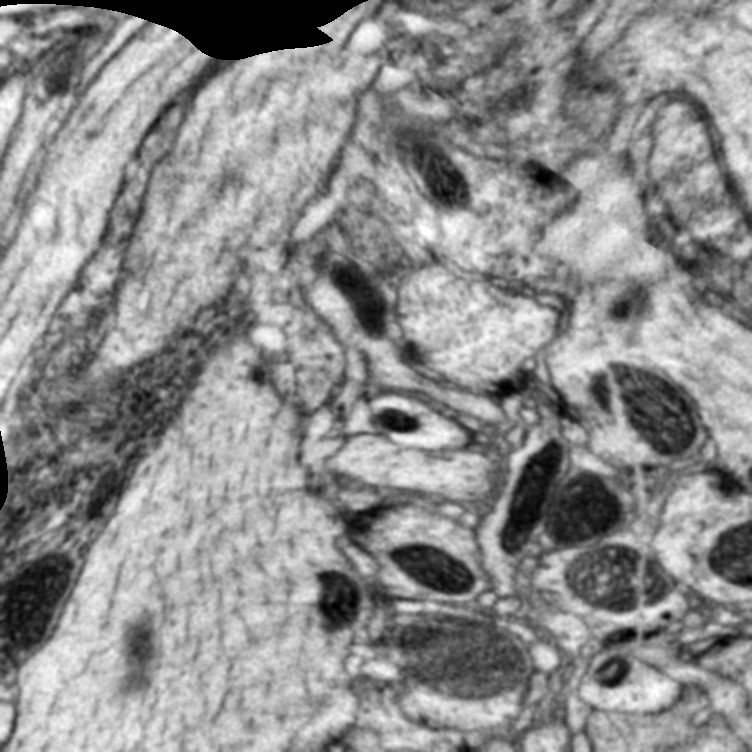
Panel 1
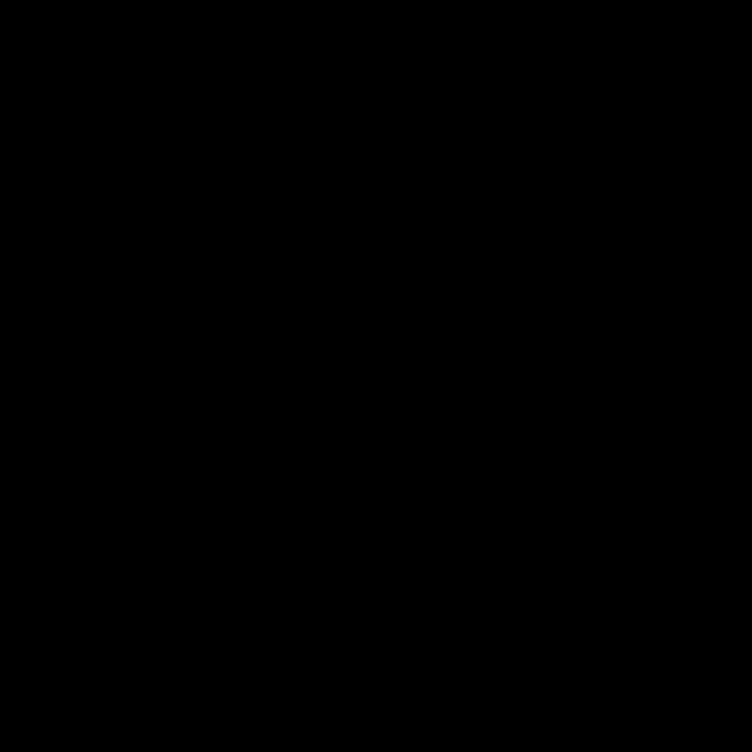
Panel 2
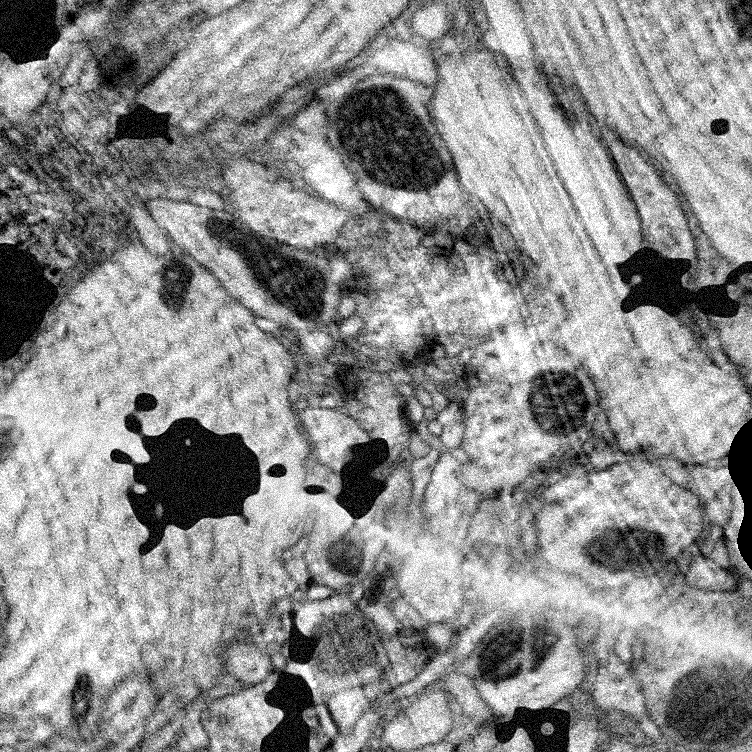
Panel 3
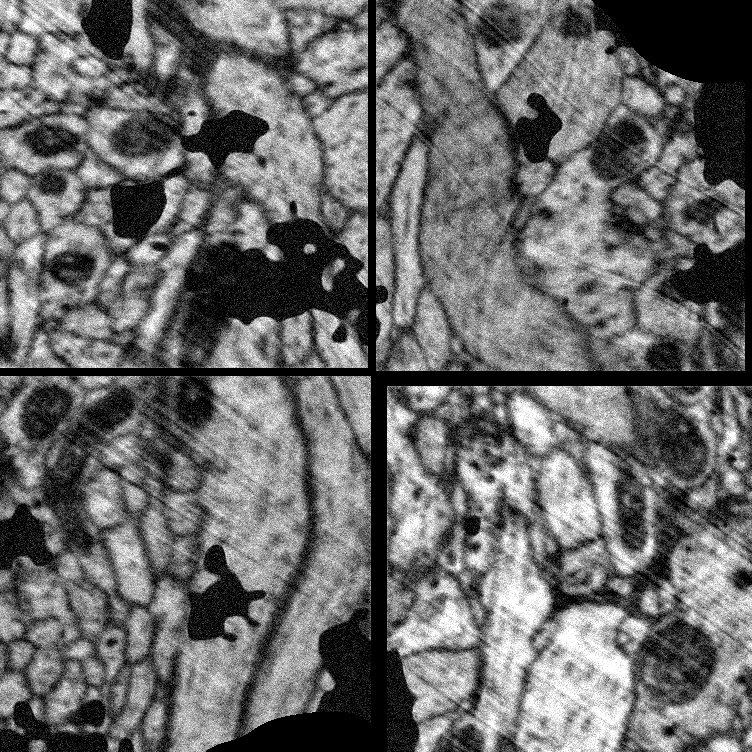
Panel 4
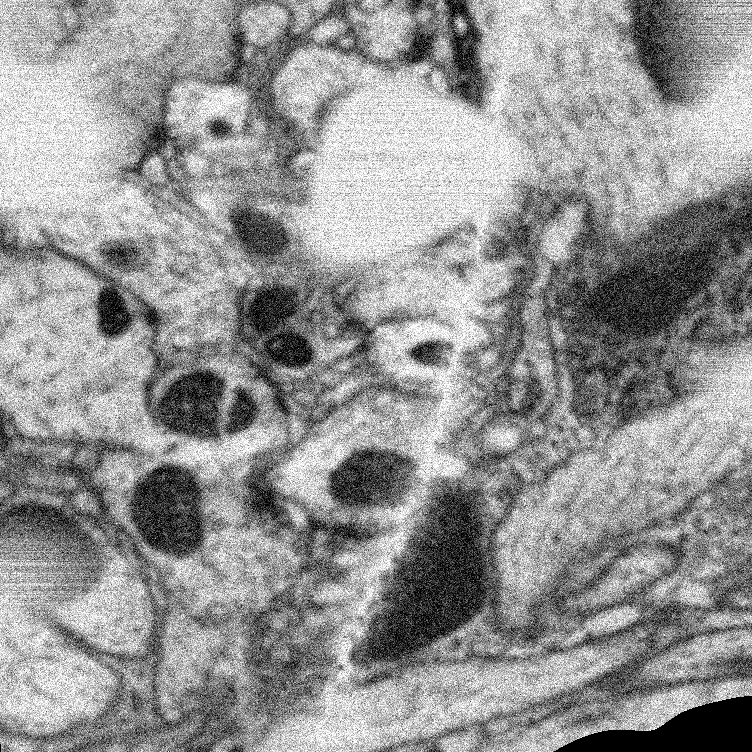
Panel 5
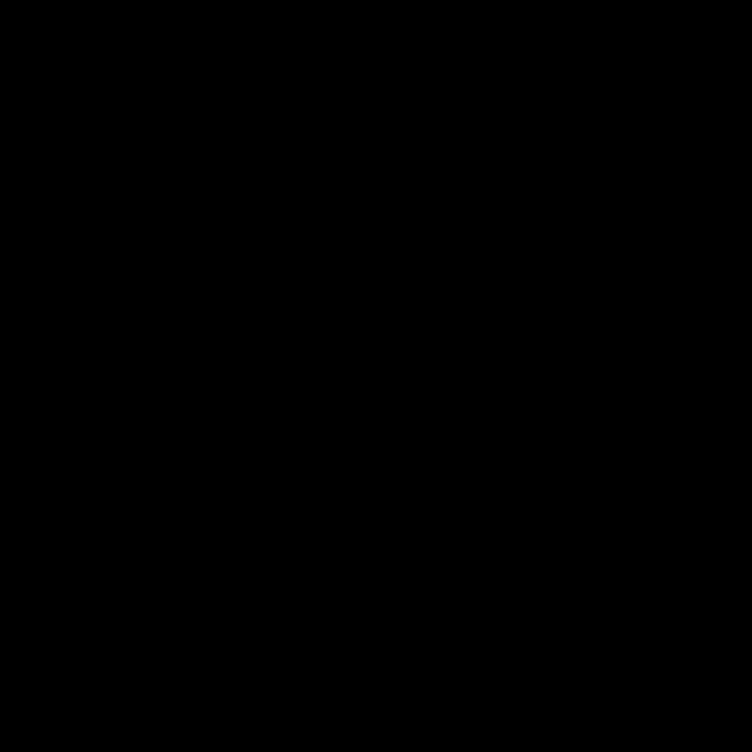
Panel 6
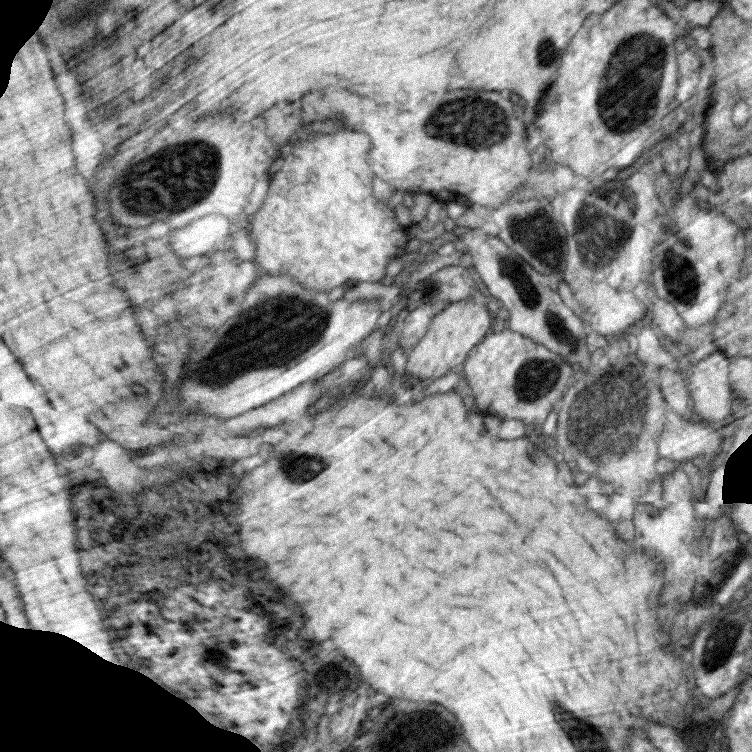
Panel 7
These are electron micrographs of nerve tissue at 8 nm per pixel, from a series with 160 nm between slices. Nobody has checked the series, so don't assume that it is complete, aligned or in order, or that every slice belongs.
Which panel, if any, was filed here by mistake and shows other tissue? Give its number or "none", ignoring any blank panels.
4

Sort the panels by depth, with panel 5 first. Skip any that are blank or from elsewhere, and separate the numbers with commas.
5, 1, 7, 3

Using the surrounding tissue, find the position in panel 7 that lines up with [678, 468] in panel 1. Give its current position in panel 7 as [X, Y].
[519, 135]

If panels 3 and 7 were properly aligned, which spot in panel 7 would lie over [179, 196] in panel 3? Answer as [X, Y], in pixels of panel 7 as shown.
[146, 394]

